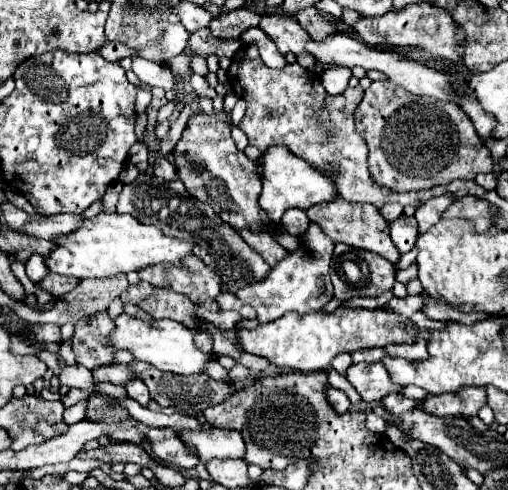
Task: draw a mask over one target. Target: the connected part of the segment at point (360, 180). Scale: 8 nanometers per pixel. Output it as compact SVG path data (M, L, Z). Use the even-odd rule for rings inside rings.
M241 47L227 69L227 81L233 93L247 101L247 113L239 127L249 137L249 143L261 151L275 145L285 145L293 155L323 167L323 163L339 163L343 175L339 175L339 195L351 203L371 203L381 209L387 203L401 203L419 207L429 201L429 191L411 191L403 195L391 195L371 183L367 171L367 143L355 129L353 111L363 99L363 89L347 89L343 95L331 97L323 91L319 75L303 67L287 65L283 71L269 69L255 47Z

